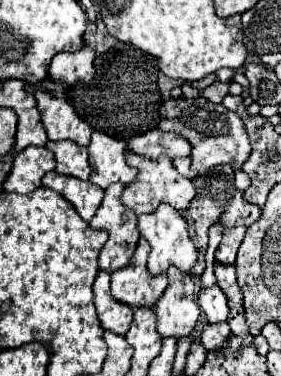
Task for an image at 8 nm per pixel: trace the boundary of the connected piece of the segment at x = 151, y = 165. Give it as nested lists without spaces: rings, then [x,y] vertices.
[[[126,150],[126,162],[130,166],[138,168],[138,176],[136,176],[134,184],[126,184],[124,186],[124,192],[122,192],[120,200],[122,200],[122,204],[126,208],[130,208],[138,216],[156,210],[160,202],[168,202],[170,206],[174,206],[176,210],[182,212],[188,206],[188,202],[194,198],[194,194],[196,194],[196,188],[194,188],[192,180],[188,180],[182,174],[178,174],[170,158],[150,160],[150,158],[144,158],[144,156],[138,156],[138,154]]]

